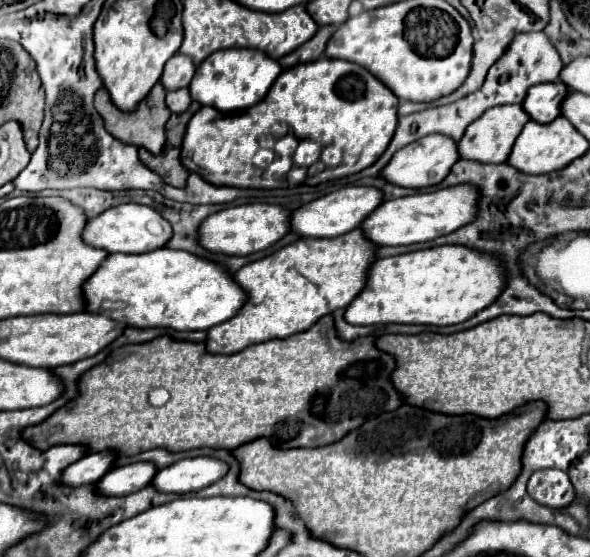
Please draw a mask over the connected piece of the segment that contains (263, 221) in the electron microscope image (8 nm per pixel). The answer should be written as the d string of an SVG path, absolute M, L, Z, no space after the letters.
M244 204L244 206L232 206L226 210L220 210L212 216L208 216L200 226L200 244L216 254L228 254L228 256L248 256L260 250L266 250L274 246L280 238L284 238L290 228L292 212L278 204Z

